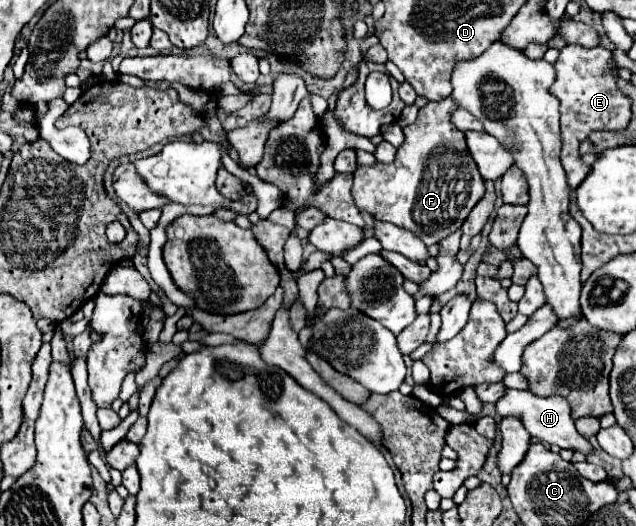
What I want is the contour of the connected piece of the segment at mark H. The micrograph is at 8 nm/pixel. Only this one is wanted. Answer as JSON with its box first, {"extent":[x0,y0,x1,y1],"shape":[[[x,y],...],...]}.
{"extent":[496,388,592,454],"shape":[[[508,388],[506,394],[498,400],[496,412],[500,416],[514,414],[524,424],[528,434],[538,438],[544,444],[556,444],[560,448],[570,448],[570,450],[582,452],[582,454],[588,454],[592,450],[592,444],[576,432],[574,420],[570,418],[570,406],[568,406],[568,402],[562,396],[542,398],[532,394],[530,390],[512,390],[512,388]]]}

